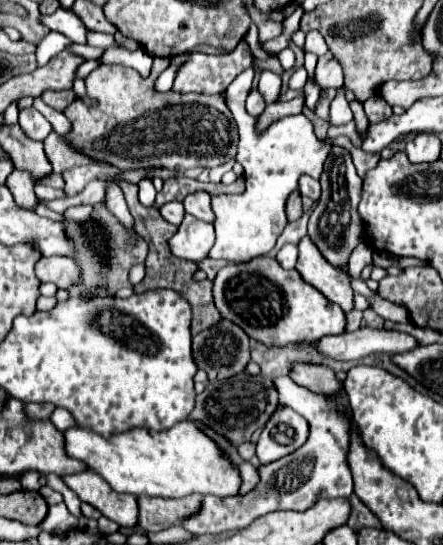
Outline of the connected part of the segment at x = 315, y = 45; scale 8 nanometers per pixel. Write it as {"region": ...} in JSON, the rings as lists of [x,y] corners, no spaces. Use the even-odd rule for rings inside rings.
{"region":[[[312,30],[306,34],[306,44],[304,44],[304,52],[312,52],[317,56],[322,56],[320,52],[326,52],[328,46],[324,42],[324,38],[320,36],[320,32]]]}

